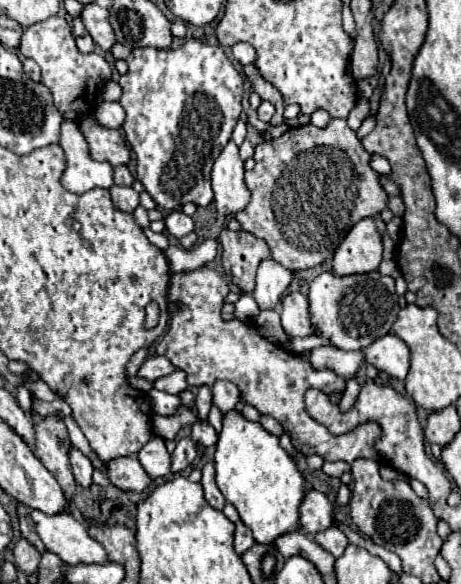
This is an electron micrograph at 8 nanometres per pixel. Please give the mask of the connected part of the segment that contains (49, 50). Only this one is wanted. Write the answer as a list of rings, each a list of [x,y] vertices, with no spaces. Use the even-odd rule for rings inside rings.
[[[52,16],[44,22],[38,22],[26,28],[22,32],[18,50],[22,52],[22,56],[32,58],[40,66],[42,70],[40,82],[46,84],[46,88],[52,92],[54,106],[62,114],[62,120],[78,122],[82,116],[86,116],[86,112],[94,112],[102,86],[112,78],[112,66],[96,52],[82,54],[76,48],[72,28],[64,18]]]

